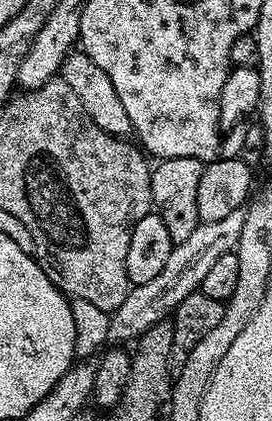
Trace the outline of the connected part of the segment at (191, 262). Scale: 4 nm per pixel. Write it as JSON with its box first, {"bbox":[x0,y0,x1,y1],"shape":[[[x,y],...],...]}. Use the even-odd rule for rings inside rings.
{"bbox":[108,210,245,346],"shape":[[[239,210],[228,214],[228,218],[220,218],[220,222],[199,222],[196,230],[192,230],[191,236],[184,238],[184,242],[174,245],[164,270],[160,270],[160,274],[156,274],[156,278],[149,282],[133,285],[128,298],[120,302],[117,310],[109,313],[108,341],[118,346],[129,345],[129,340],[130,343],[137,341],[138,337],[152,330],[152,326],[173,317],[180,302],[184,302],[188,294],[201,289],[208,269],[219,260],[220,254],[228,254],[237,249],[240,234],[244,230],[245,216],[245,211]]]}

